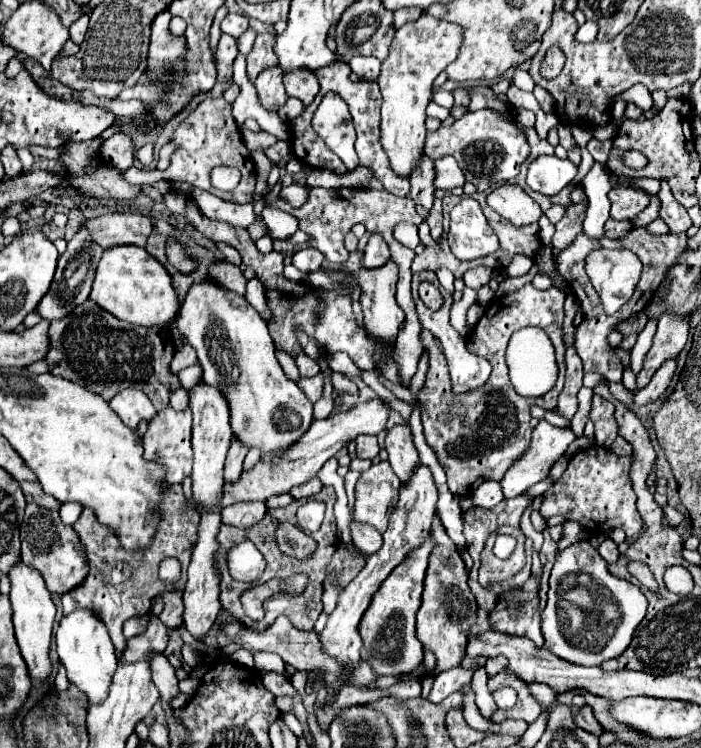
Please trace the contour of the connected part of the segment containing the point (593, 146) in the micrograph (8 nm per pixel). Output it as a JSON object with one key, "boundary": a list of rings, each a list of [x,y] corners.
{"boundary":[[[590,139],[586,149],[590,151],[590,155],[600,161],[600,163],[606,163],[610,159],[610,153],[612,153],[612,141],[598,141],[598,139]]]}

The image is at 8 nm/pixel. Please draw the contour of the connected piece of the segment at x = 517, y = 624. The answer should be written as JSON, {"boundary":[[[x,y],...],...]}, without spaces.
{"boundary":[[[534,577],[526,581],[524,587],[504,593],[490,613],[490,625],[502,633],[524,635],[532,639],[538,647],[544,645],[538,615],[538,587]]]}

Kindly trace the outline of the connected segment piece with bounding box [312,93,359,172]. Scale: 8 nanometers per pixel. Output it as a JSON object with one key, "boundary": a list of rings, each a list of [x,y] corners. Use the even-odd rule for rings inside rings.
{"boundary":[[[326,93],[322,103],[318,105],[312,119],[312,129],[344,161],[349,172],[358,166],[359,159],[354,149],[356,131],[352,125],[352,117],[348,105],[336,93]],[[346,145],[350,145],[350,149],[346,149]]]}

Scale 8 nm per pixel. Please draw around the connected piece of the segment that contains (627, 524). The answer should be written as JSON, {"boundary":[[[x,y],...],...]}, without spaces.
{"boundary":[[[592,445],[582,453],[576,453],[564,475],[542,495],[540,513],[544,519],[552,515],[562,515],[566,519],[578,521],[588,533],[610,533],[612,529],[622,529],[626,537],[640,535],[644,521],[636,507],[636,493],[630,481],[630,467],[634,457],[618,457],[610,449]]]}

